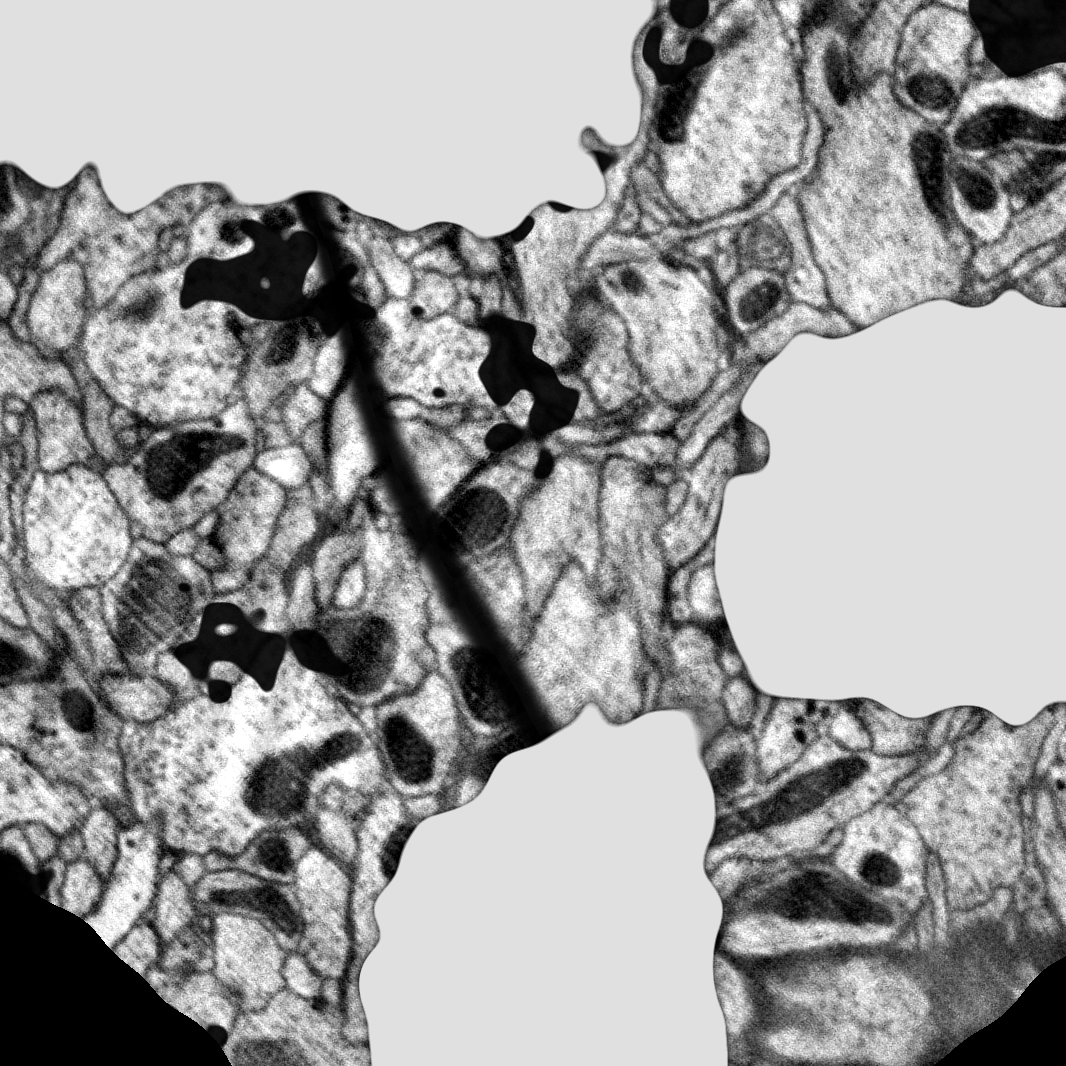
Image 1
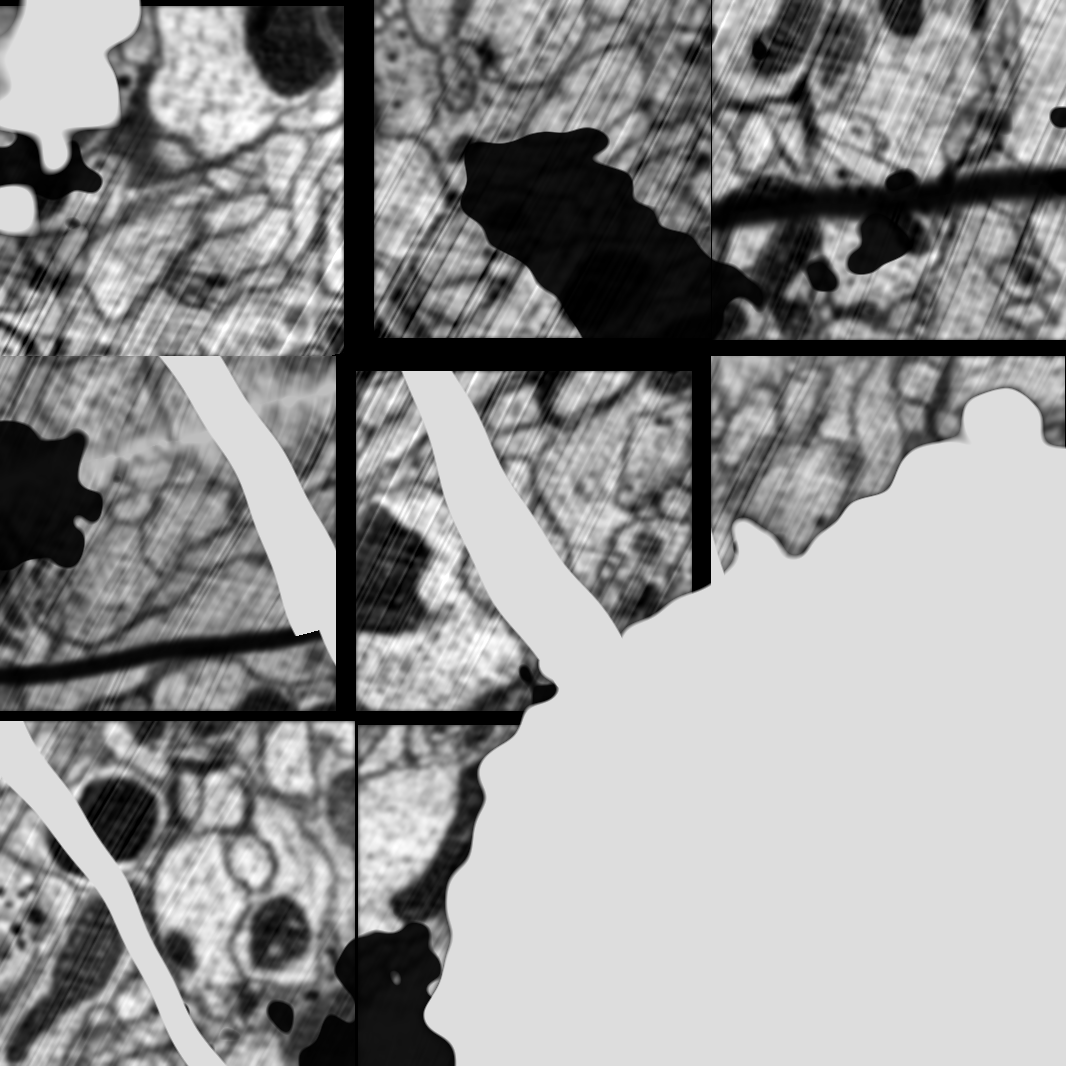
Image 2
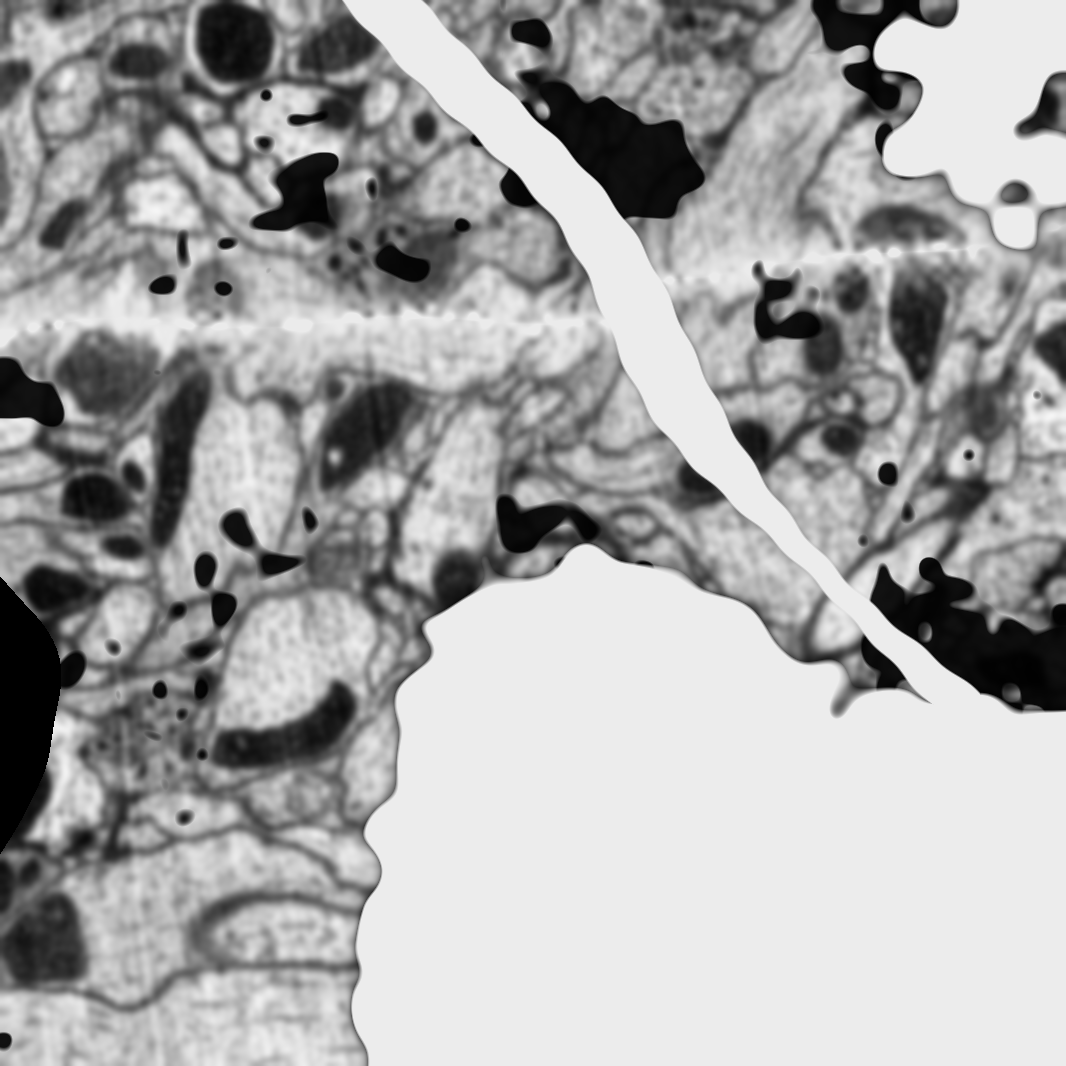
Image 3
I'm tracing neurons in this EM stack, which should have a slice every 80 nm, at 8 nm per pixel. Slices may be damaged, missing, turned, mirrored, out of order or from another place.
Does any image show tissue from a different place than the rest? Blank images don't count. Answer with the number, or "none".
none

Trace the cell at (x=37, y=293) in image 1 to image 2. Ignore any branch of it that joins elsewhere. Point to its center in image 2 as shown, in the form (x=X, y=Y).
(x=582, y=103)

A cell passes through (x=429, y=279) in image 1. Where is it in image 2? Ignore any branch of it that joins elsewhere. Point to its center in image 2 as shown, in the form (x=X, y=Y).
(x=754, y=144)

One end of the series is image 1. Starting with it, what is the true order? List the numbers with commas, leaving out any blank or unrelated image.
1, 3, 2

